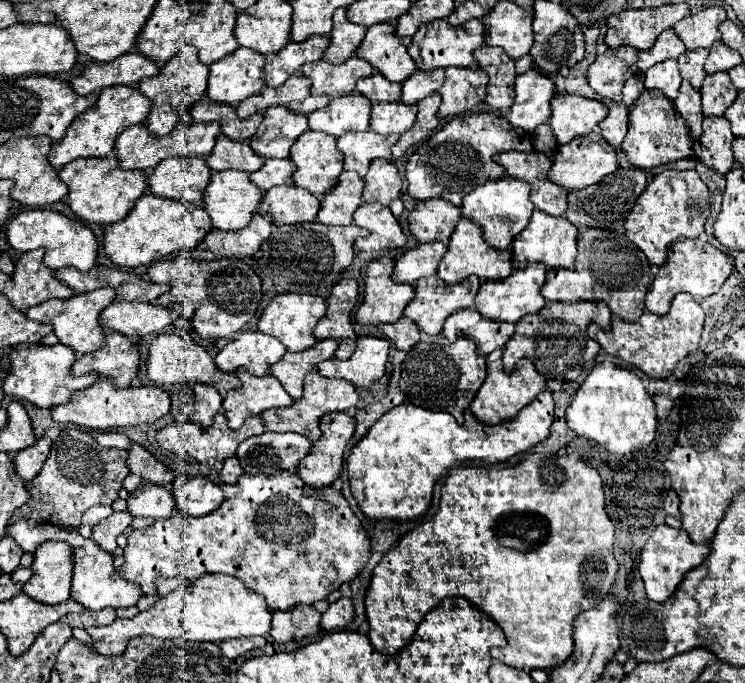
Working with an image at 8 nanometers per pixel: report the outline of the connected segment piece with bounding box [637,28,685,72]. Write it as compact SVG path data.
M669 28L667 32L663 32L663 36L659 36L659 40L649 50L639 52L637 66L639 66L641 72L645 72L653 64L659 64L659 62L663 62L667 58L677 58L683 52L685 52L685 44L679 40L675 30Z

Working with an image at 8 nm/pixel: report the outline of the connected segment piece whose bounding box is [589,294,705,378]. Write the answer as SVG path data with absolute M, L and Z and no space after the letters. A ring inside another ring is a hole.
M677 294L673 298L671 310L665 316L645 312L639 318L639 322L633 322L633 324L615 318L611 322L609 332L603 332L601 328L591 326L589 336L595 338L597 342L601 342L601 346L609 354L615 354L615 356L623 358L625 362L637 366L647 376L667 378L679 360L683 360L689 352L697 350L697 344L699 344L701 332L703 332L703 322L705 322L705 314L703 314L699 302L695 302L691 294Z

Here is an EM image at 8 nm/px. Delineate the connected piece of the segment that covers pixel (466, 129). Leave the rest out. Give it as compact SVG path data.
M481 112L481 114L461 114L447 122L439 132L425 140L407 162L407 182L409 196L417 200L443 198L463 206L463 196L473 192L479 184L489 180L499 180L505 174L505 168L495 160L499 152L531 152L531 134L525 130L513 128L503 116Z

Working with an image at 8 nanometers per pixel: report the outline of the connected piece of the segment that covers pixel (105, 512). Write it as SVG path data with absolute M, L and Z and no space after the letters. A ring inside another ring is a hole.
M97 505L91 507L83 515L81 524L79 528L77 528L77 532L83 534L83 538L91 538L93 526L95 526L100 520L107 518L112 513L113 509L111 506Z

